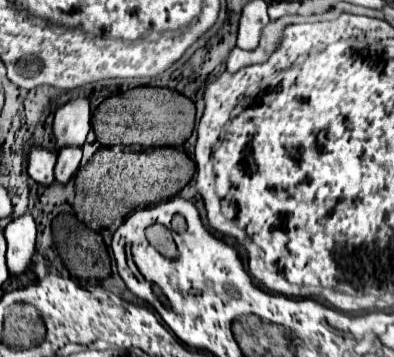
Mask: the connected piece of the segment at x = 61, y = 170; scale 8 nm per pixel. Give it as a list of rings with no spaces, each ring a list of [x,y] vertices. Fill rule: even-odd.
[[[64,147],[58,151],[58,163],[54,169],[56,181],[58,183],[66,183],[78,169],[82,159],[82,149],[80,147]]]

